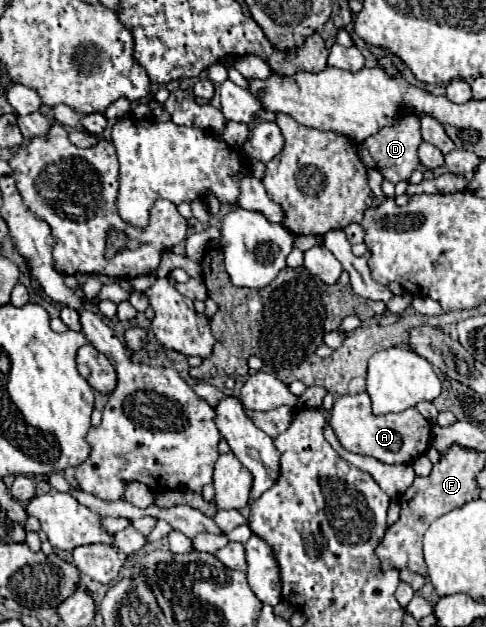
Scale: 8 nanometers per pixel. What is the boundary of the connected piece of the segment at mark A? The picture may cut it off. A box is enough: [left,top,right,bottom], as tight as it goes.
[330,392,432,464]

